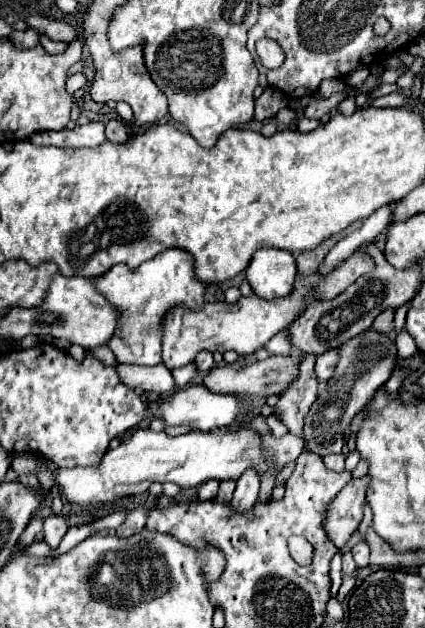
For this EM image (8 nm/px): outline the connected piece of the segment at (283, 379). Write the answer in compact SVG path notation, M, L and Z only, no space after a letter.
M271 355L265 361L257 361L243 369L233 369L231 365L219 365L205 375L205 387L215 393L227 393L237 397L269 397L269 395L283 395L289 385L299 375L301 355Z

